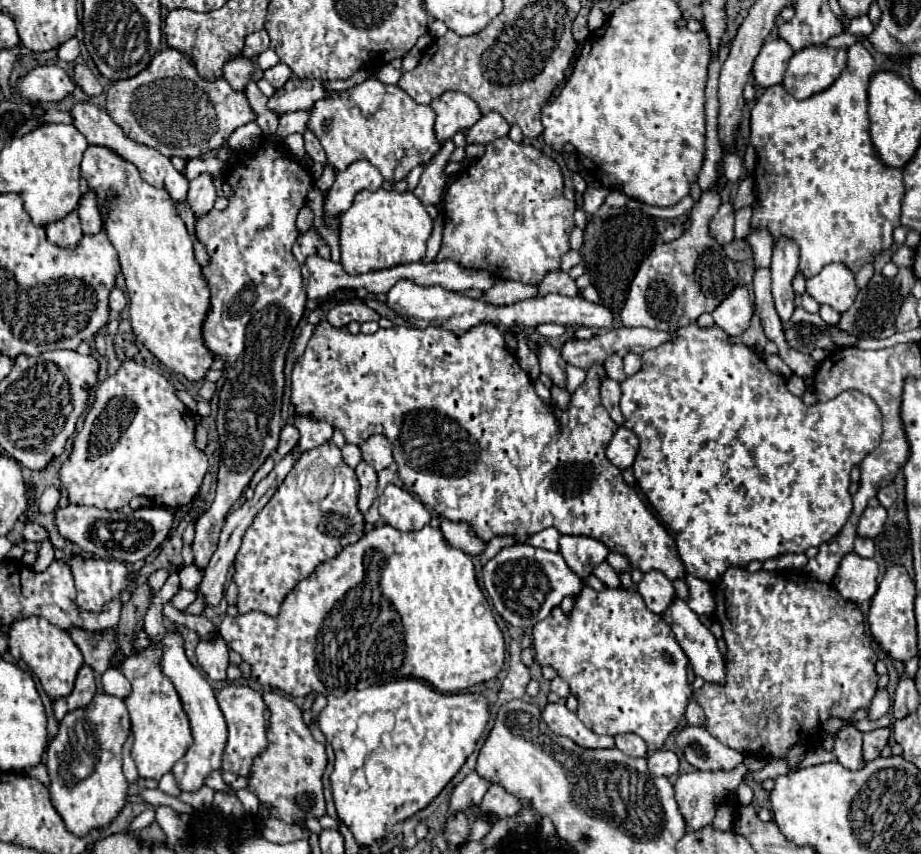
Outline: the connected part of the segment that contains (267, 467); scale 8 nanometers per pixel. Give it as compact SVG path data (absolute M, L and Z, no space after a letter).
M267 458L267 460L263 462L263 466L255 472L255 476L253 476L253 480L251 480L249 486L255 488L255 486L257 486L257 484L259 484L259 482L261 482L261 480L263 480L271 470L273 470L273 466L275 466L275 460L273 460L273 458Z

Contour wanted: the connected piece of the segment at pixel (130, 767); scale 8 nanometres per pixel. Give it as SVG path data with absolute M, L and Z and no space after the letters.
M129 734L129 740L123 746L123 774L125 774L129 784L135 784L139 780L139 774L137 774L135 762L131 760L131 754L129 754L131 752L131 744L133 744L133 734Z

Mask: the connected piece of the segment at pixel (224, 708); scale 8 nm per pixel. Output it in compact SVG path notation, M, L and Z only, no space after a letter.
M247 684L223 686L217 692L217 702L229 728L229 740L227 740L227 748L223 754L223 770L247 777L253 768L255 758L267 750L267 736L265 736L265 708L267 706L261 694L257 694Z

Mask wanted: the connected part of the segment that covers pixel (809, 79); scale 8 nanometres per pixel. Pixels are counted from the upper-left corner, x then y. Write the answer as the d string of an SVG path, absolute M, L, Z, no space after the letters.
M807 46L799 50L789 60L783 86L797 98L805 100L813 94L827 90L845 70L847 50L829 46Z

